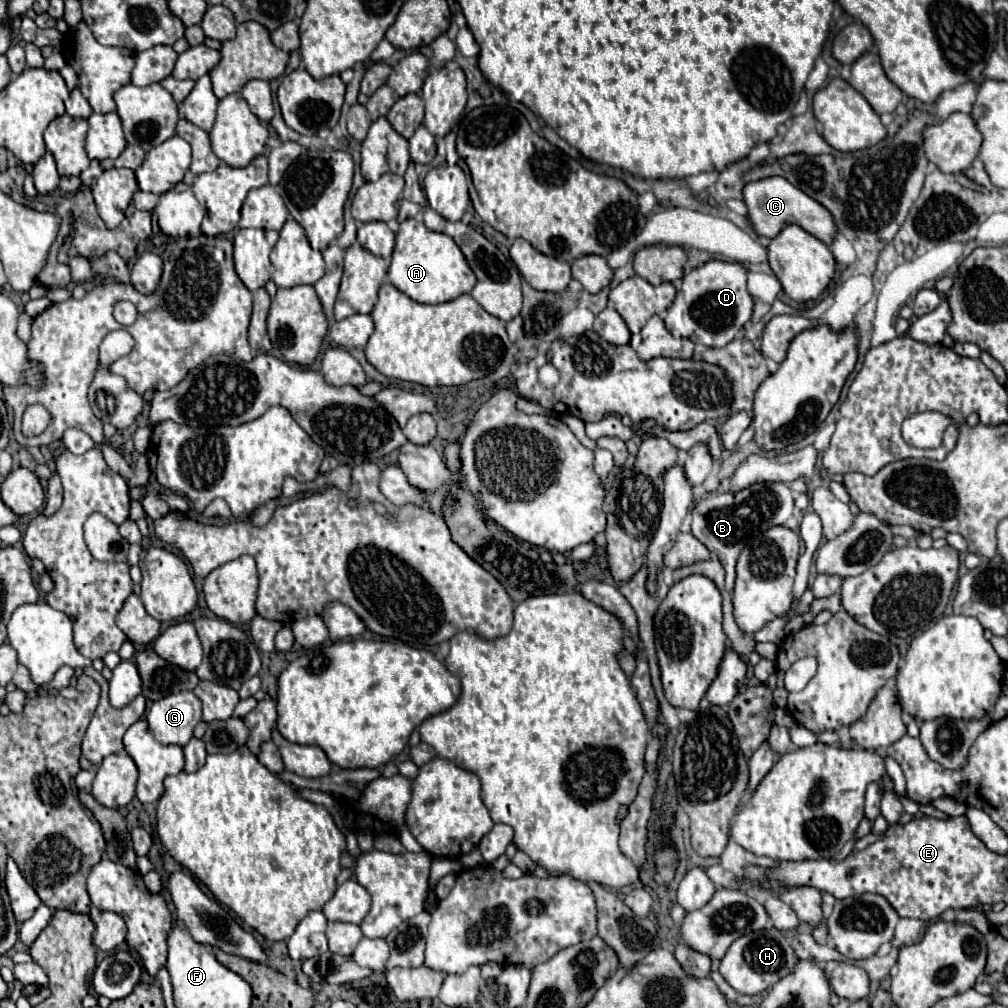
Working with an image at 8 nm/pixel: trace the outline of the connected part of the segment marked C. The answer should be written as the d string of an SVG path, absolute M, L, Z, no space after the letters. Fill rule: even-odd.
M767 177L761 181L747 183L743 189L743 197L749 209L749 221L761 237L777 237L781 229L785 229L791 223L803 227L807 233L815 235L827 245L831 245L831 241L837 235L837 225L835 225L833 215L819 201L811 199L801 189L793 187L785 177Z

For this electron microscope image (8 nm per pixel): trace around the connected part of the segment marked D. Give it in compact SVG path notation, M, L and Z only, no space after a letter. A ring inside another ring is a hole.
M707 261L705 265L693 269L689 275L683 277L681 289L673 305L665 313L665 327L671 331L673 337L685 337L693 343L701 343L707 347L723 347L735 339L739 329L751 319L753 313L753 297L747 291L747 269L741 263L727 263L727 261Z

